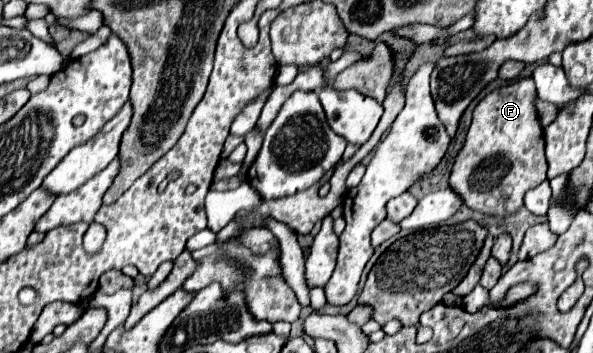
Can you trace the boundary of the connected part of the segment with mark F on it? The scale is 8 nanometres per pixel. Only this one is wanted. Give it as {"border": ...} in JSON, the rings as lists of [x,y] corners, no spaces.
{"border":[[[532,78],[514,80],[478,102],[466,142],[454,160],[450,188],[476,212],[506,216],[522,206],[524,194],[546,180],[544,132],[534,108]]]}

